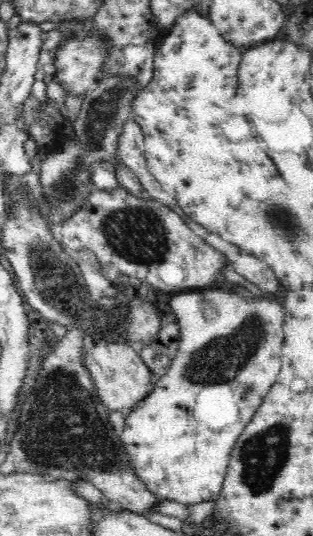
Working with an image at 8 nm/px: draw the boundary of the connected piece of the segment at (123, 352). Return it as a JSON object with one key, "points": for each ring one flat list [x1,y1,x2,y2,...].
{"points":[[107,341,93,343,93,347,83,354,83,366,93,378,97,386,99,400,109,411,122,412,124,414,133,411,154,388,151,383,151,370,143,364,140,353,129,344]]}

